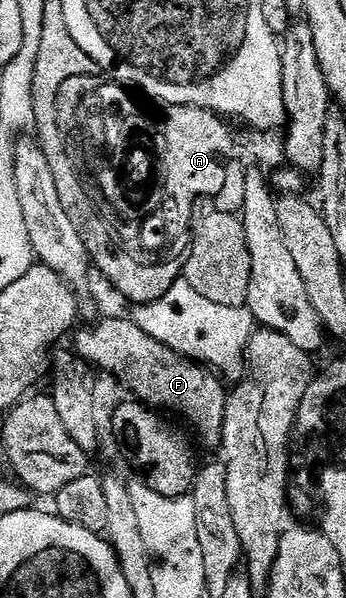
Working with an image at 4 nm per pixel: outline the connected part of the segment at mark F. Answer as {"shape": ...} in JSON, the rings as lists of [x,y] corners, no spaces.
{"shape":[[[128,317],[105,318],[98,326],[79,330],[76,331],[75,350],[80,357],[92,360],[98,367],[106,366],[115,377],[129,382],[133,389],[132,397],[136,401],[143,402],[150,408],[174,410],[175,413],[182,414],[201,433],[201,438],[207,445],[220,447],[227,386],[210,367],[167,348]]]}

